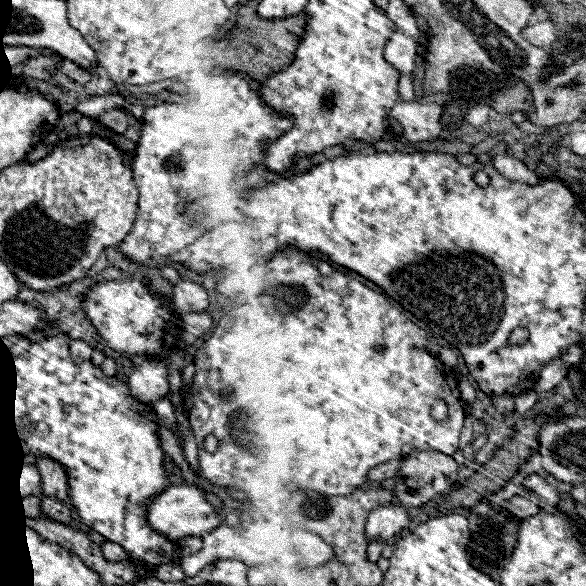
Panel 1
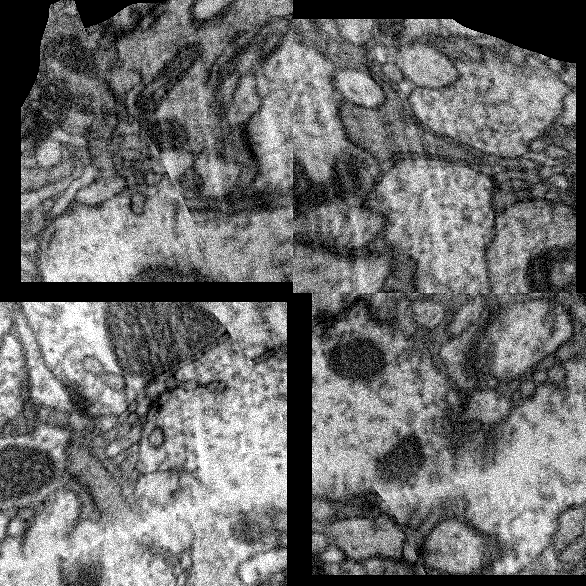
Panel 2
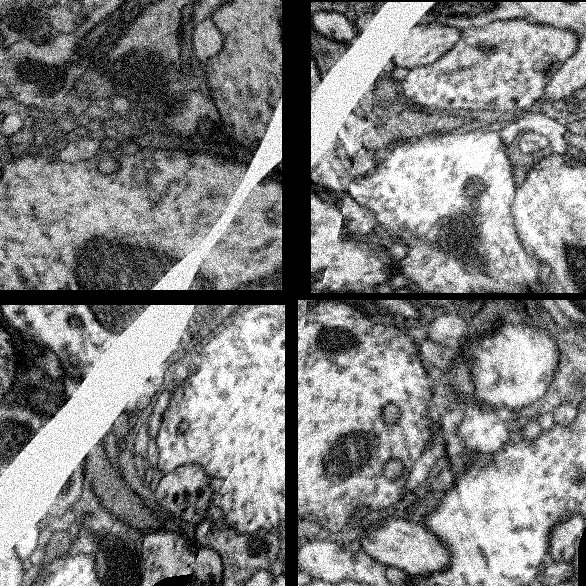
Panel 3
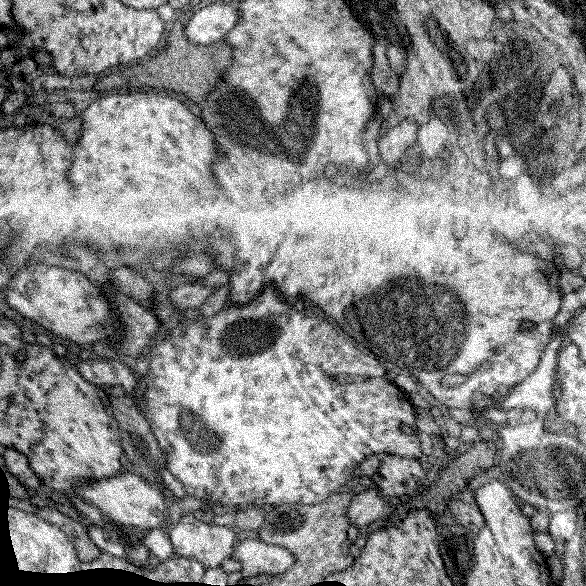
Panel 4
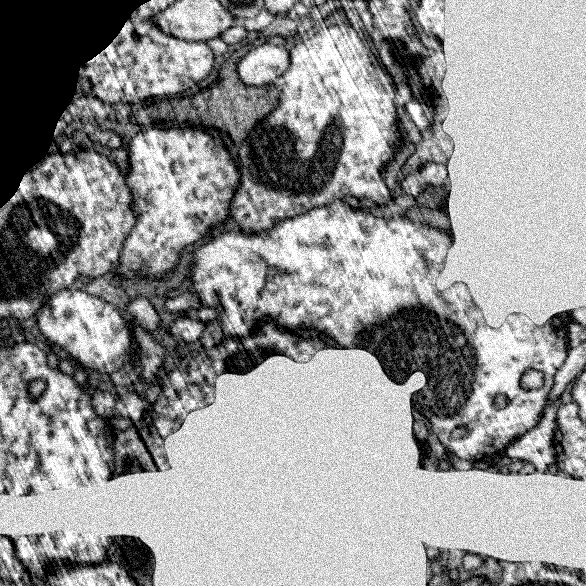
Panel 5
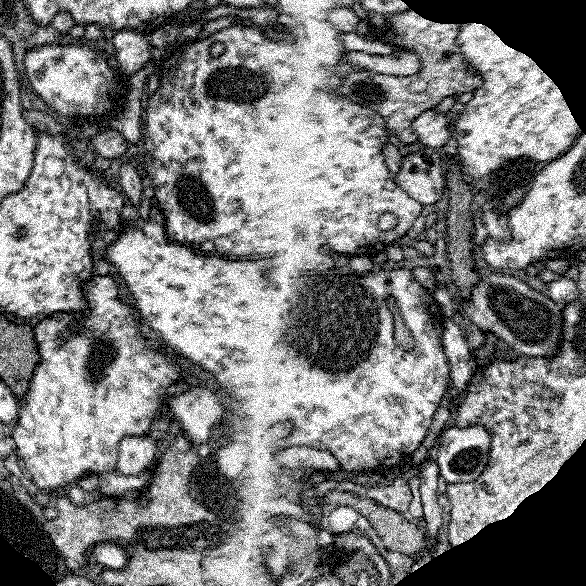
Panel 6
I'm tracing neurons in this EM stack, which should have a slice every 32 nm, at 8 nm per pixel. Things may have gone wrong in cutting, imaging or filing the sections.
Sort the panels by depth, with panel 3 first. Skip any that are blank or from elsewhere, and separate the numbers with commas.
3, 1, 6, 2, 4, 5

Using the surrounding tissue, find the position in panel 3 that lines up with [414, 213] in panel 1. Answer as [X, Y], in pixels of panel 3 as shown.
[178, 212]

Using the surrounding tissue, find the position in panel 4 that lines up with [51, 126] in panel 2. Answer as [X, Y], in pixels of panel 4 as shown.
[528, 154]

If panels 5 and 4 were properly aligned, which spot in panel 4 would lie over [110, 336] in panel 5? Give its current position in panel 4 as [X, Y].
[82, 305]

